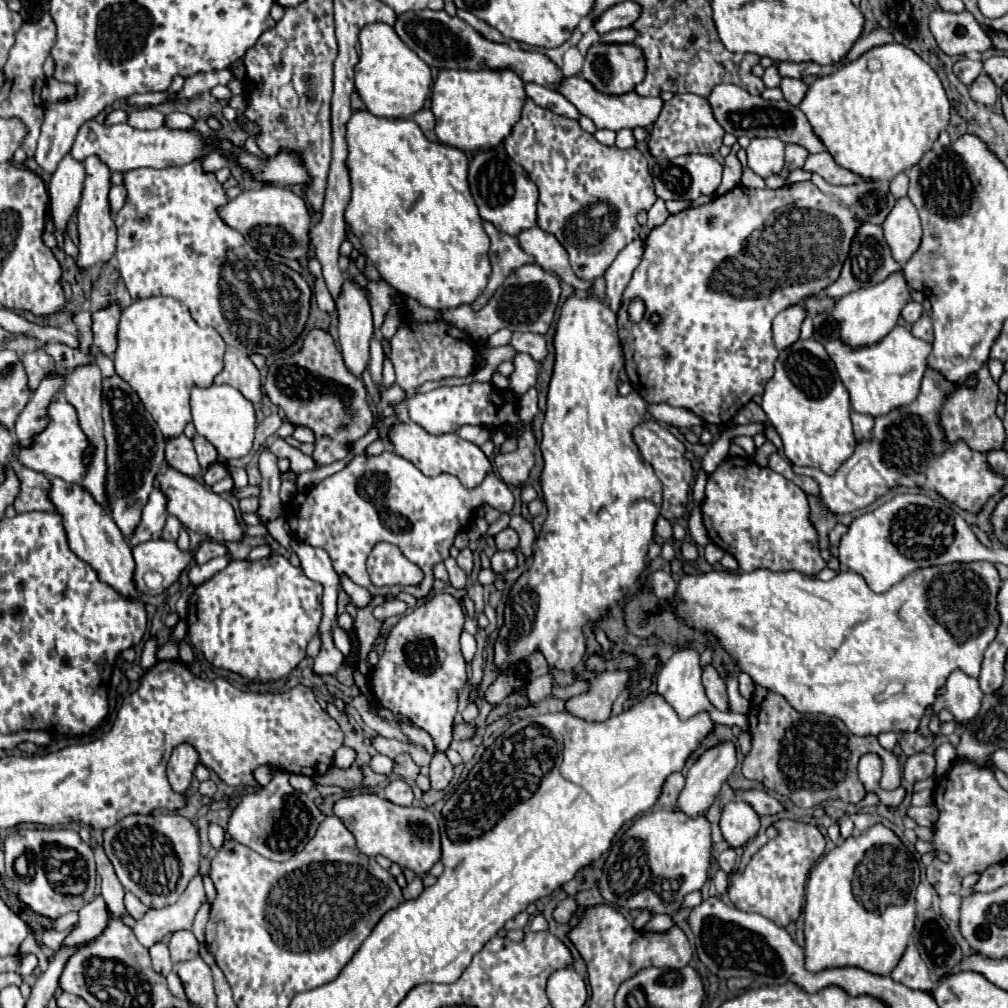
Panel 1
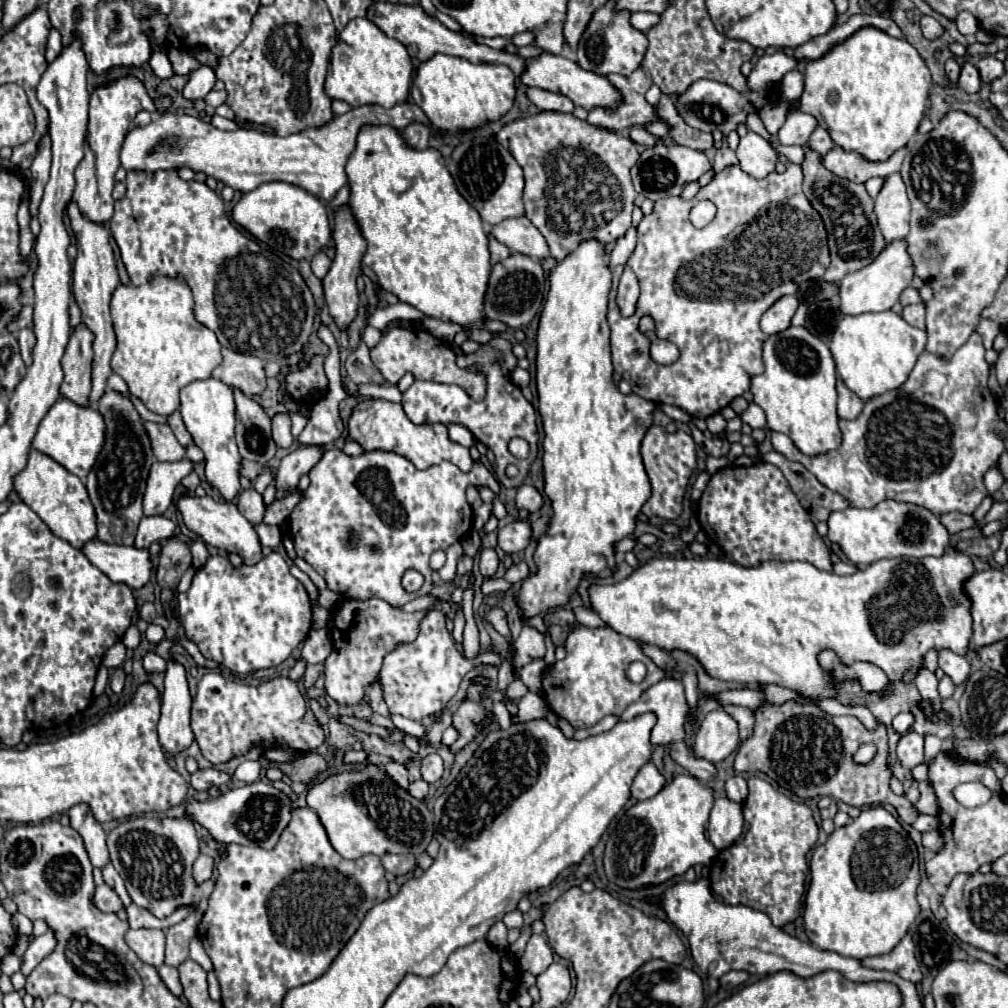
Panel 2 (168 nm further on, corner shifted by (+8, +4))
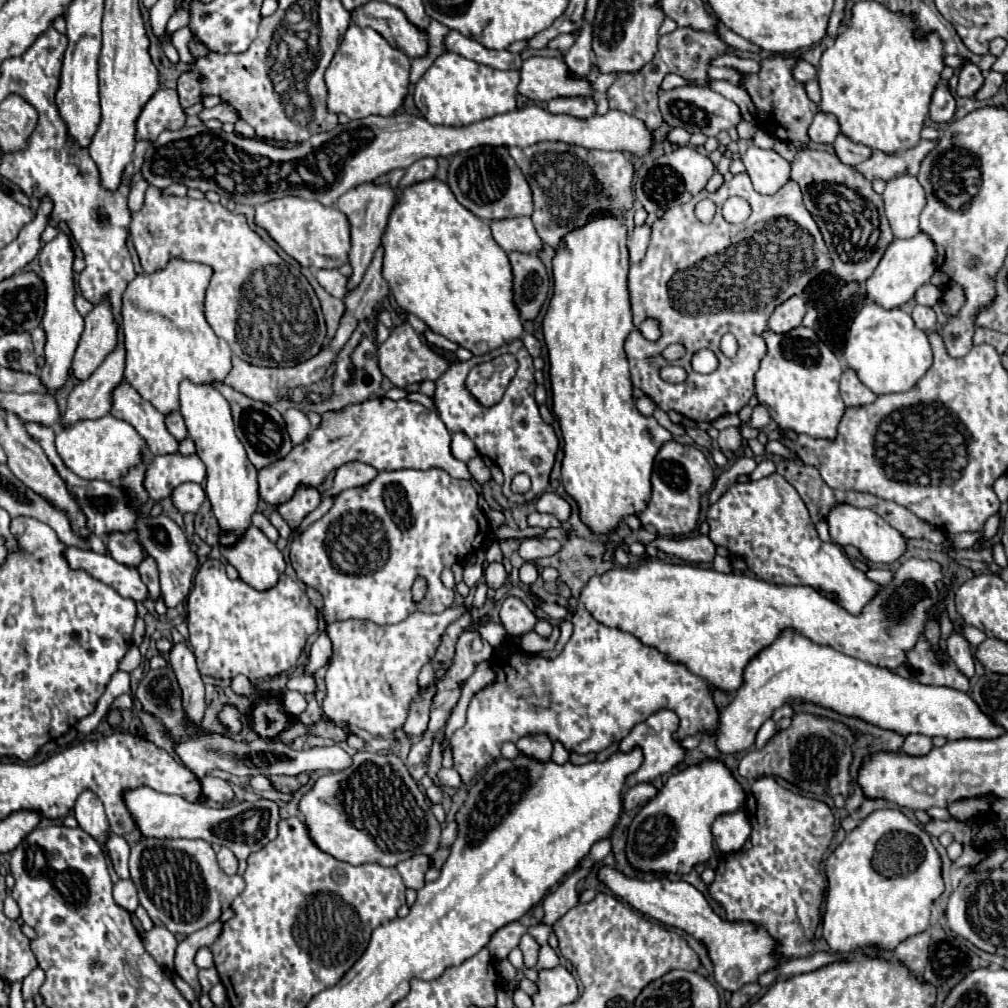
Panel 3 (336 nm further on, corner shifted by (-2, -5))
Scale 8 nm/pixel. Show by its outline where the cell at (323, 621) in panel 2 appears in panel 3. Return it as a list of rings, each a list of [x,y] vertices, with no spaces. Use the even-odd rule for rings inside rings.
[[[322,631],[312,645],[310,663],[306,665],[306,673],[316,673],[320,667],[324,667],[330,661],[330,655],[332,655],[332,641],[330,641],[328,633]]]

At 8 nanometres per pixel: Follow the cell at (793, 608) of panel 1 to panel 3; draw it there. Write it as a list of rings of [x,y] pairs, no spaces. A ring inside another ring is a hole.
[[[908,559],[894,571],[892,581],[880,587],[880,591],[872,597],[860,615],[850,615],[834,599],[808,585],[772,585],[742,573],[720,573],[694,565],[648,561],[634,571],[620,567],[592,577],[584,587],[580,601],[598,623],[634,635],[640,643],[658,649],[672,663],[682,663],[690,673],[702,677],[714,687],[734,693],[744,685],[746,665],[762,649],[770,647],[786,629],[792,629],[818,645],[828,645],[844,655],[896,671],[908,663],[906,653],[912,651],[914,645],[924,637],[928,621],[942,621],[950,587],[952,579],[944,575],[944,567],[940,563]],[[938,581],[944,583],[944,591],[938,589]]]

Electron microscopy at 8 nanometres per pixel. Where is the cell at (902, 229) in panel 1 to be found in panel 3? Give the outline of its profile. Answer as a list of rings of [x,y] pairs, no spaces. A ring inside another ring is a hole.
[[[900,175],[886,183],[884,189],[886,217],[896,239],[908,239],[918,233],[918,217],[926,203],[922,185],[912,175]]]

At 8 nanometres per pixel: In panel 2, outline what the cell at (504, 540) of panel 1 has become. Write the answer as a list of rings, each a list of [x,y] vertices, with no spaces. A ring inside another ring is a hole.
[[[516,520],[498,530],[498,546],[506,554],[522,552],[530,544],[530,538],[532,538],[532,528],[528,522],[522,522],[522,520]]]

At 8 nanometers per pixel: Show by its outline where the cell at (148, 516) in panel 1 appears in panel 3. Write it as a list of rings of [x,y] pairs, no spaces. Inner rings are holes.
[[[180,453],[150,459],[150,469],[146,471],[146,489],[150,497],[158,503],[172,495],[174,487],[189,481],[200,484],[206,477],[206,467],[196,455],[184,457]]]

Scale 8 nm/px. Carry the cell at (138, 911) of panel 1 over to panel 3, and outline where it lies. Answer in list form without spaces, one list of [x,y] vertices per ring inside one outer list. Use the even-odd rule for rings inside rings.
[[[110,833],[110,841],[106,843],[106,849],[110,851],[110,859],[114,863],[114,871],[118,873],[120,879],[128,879],[128,855],[130,855],[130,847],[124,841],[124,837]]]

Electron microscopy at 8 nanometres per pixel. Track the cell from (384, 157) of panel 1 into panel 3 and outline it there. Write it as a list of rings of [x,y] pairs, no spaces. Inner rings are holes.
[[[432,177],[402,189],[382,235],[382,247],[382,277],[390,285],[398,305],[406,313],[420,317],[434,333],[456,341],[472,351],[474,356],[485,355],[522,335],[522,321],[510,301],[512,269],[506,251],[494,241],[490,225],[480,221],[472,211],[456,201],[448,183]]]

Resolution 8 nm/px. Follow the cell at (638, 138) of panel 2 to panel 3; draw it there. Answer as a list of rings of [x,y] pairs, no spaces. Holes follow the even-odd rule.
[[[670,129],[666,135],[666,143],[676,143],[676,145],[688,145],[690,133],[686,129]]]

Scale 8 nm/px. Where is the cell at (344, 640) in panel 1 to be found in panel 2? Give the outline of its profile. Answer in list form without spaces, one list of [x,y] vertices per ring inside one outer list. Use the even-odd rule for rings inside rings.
[[[310,630],[304,648],[302,648],[302,660],[306,664],[318,664],[324,662],[326,656],[332,652],[332,642],[328,638],[328,630]]]

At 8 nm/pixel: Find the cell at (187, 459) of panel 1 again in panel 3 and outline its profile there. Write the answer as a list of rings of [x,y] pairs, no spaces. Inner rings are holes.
[[[126,381],[114,389],[112,397],[112,415],[130,423],[140,437],[146,441],[150,455],[174,455],[178,453],[178,441],[170,437],[164,415],[156,411],[156,407],[144,401]]]

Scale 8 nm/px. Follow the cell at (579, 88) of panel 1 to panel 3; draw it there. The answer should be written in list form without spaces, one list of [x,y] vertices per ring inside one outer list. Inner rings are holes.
[[[530,57],[524,61],[520,75],[522,79],[518,85],[518,93],[534,101],[550,101],[556,97],[594,97],[592,83],[586,77],[574,77],[566,63],[556,57]]]

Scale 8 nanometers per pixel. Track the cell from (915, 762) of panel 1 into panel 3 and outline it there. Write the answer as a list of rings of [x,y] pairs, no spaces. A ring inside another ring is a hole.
[[[906,735],[902,751],[912,757],[922,757],[932,751],[932,739],[926,735]]]

